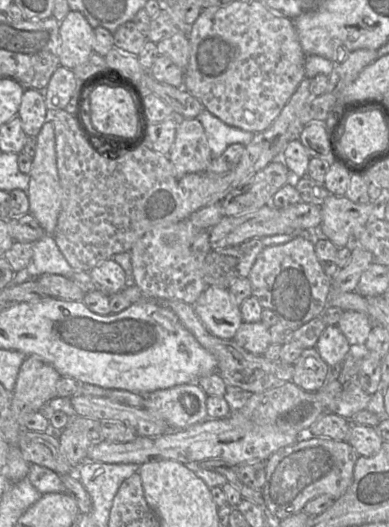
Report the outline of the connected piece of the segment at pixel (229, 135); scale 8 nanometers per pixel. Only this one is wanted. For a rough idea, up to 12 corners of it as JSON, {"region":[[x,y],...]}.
{"region":[[207,109],[203,125],[213,159],[255,134],[225,124]]}

